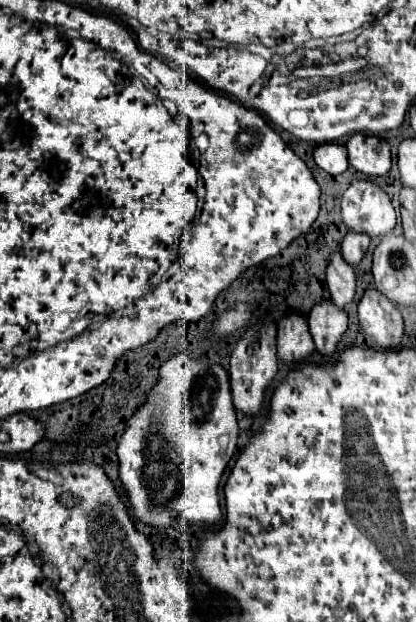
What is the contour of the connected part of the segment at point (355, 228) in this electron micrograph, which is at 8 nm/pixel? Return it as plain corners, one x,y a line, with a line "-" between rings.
353,181
341,197
341,217
351,233
363,233
371,239
391,233
397,215
387,193
371,181

